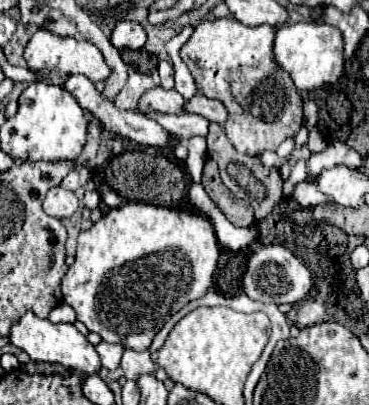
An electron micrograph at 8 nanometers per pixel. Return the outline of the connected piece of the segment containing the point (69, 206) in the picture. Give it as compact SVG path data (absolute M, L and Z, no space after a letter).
M52 187L44 199L44 211L58 219L70 217L76 211L76 207L78 207L76 195L64 187Z

